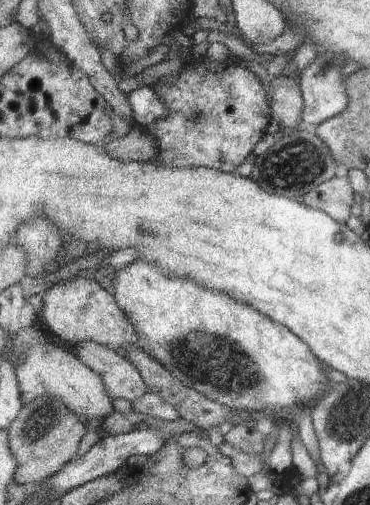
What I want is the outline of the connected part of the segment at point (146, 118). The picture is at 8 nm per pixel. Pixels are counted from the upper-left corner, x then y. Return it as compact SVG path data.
M150 85L139 87L127 96L131 103L135 123L146 127L166 118L169 114L167 107Z

